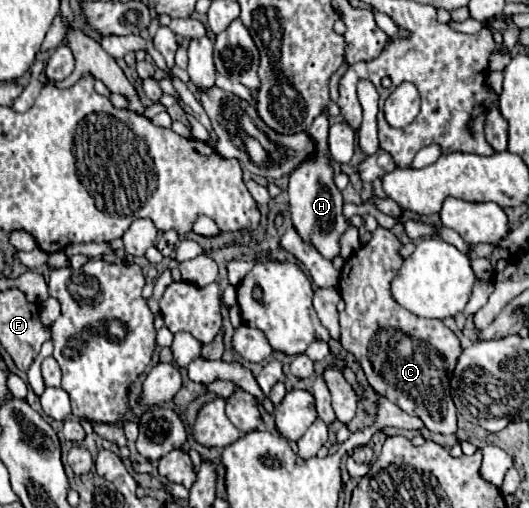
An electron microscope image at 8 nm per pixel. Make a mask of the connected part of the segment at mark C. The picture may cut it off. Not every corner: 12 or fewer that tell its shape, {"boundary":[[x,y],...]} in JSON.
{"boundary":[[378,227],[340,271],[340,343],[370,387],[456,433],[458,337],[390,295]]}

